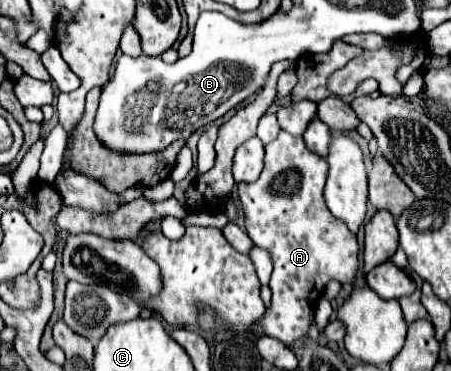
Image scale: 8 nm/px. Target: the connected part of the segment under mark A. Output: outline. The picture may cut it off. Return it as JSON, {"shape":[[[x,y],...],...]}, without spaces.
{"shape":[[[280,132],[276,140],[266,144],[266,156],[264,156],[264,170],[256,182],[242,182],[238,184],[240,202],[246,216],[246,232],[250,240],[266,248],[274,262],[274,272],[270,278],[270,290],[272,290],[272,302],[266,308],[264,316],[256,322],[254,334],[256,336],[274,336],[286,346],[294,346],[296,342],[302,342],[302,338],[308,334],[314,306],[320,300],[324,286],[330,280],[338,280],[342,284],[352,282],[358,272],[358,242],[356,236],[348,230],[348,226],[334,218],[332,212],[326,208],[322,190],[328,174],[328,164],[322,156],[310,152],[300,136],[292,136],[288,132]]]}

